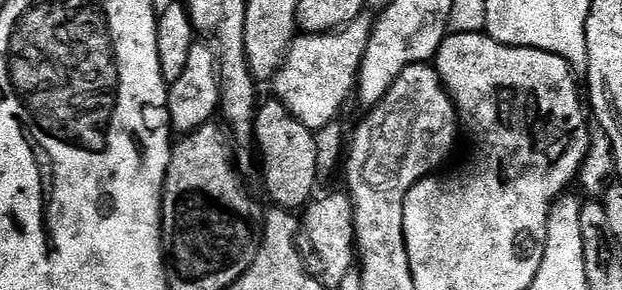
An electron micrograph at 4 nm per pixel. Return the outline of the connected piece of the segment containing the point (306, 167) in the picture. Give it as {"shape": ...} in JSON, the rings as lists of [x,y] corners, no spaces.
{"shape":[[[276,96],[262,101],[253,119],[253,138],[261,149],[261,162],[265,165],[265,190],[274,207],[290,212],[304,207],[314,197],[319,171],[317,168],[317,139]]]}

